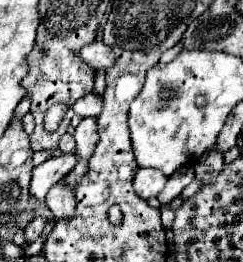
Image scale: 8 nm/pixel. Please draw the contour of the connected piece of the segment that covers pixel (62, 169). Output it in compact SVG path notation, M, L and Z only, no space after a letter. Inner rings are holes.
M76 152L70 154L62 154L58 158L52 158L40 166L34 168L32 172L32 184L30 184L30 194L44 204L44 198L48 190L62 178L66 176L72 166L76 166Z

